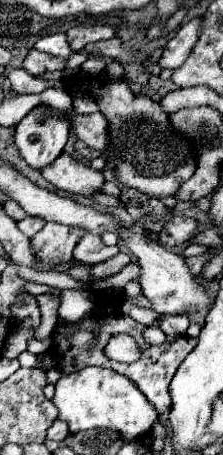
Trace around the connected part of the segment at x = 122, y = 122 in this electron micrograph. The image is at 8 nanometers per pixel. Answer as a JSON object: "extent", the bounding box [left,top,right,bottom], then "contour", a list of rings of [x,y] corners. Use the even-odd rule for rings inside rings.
{"extent":[64,72,196,198],"contour":[[[80,72],[80,74],[64,80],[64,84],[66,84],[68,92],[84,90],[86,94],[94,96],[100,112],[108,118],[108,122],[110,122],[110,146],[112,146],[112,152],[108,152],[108,160],[116,162],[116,178],[122,184],[136,188],[148,196],[164,198],[164,196],[174,196],[176,190],[180,188],[180,184],[186,182],[194,174],[196,166],[194,166],[194,152],[190,150],[190,144],[170,130],[168,114],[162,112],[160,106],[156,102],[152,102],[148,96],[134,96],[130,92],[130,88],[126,86],[126,82],[122,82],[122,80],[120,82],[108,82],[104,78],[100,80],[100,74],[98,76],[84,76]]]}

